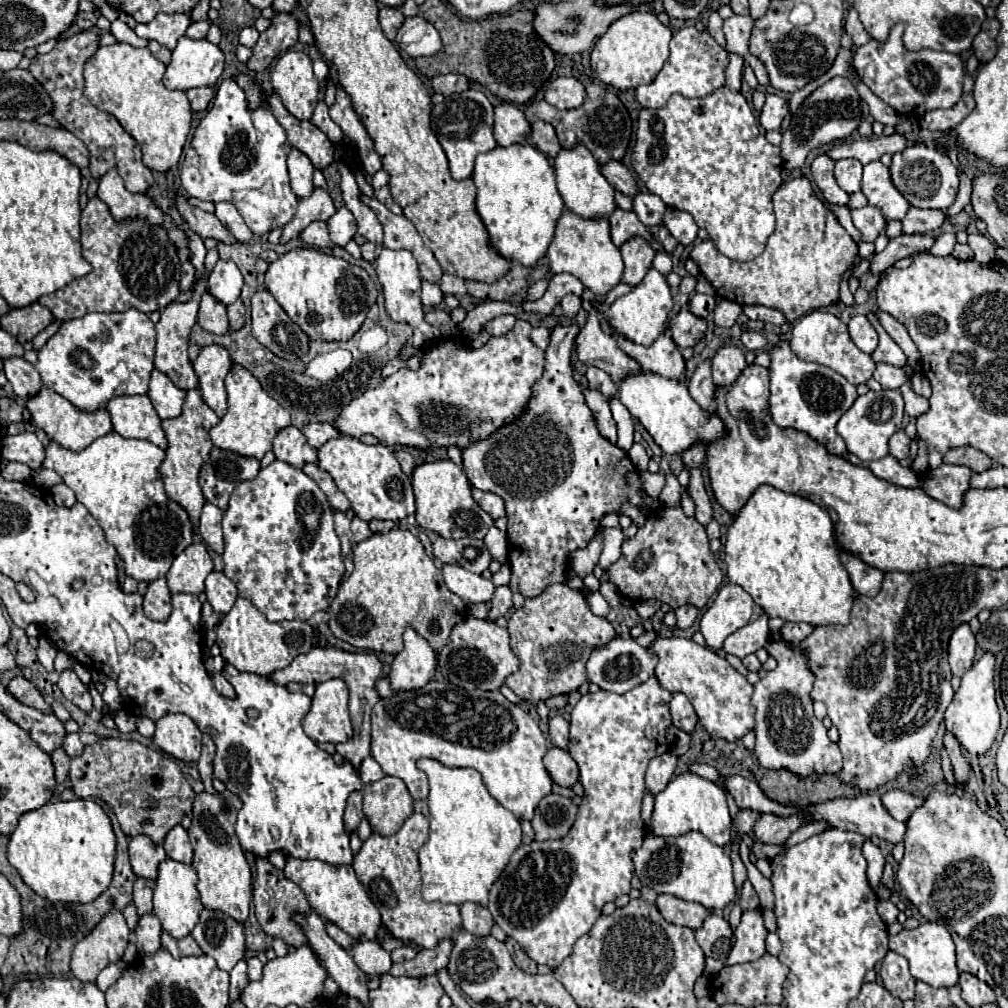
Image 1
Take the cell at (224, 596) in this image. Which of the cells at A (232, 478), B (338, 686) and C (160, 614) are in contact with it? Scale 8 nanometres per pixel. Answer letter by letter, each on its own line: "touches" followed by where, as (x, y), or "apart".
A: apart
B: apart
C: apart

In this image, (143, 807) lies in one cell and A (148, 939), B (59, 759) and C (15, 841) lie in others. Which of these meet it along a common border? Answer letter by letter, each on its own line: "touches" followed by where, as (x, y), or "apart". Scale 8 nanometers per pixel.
A: apart
B: touches (68, 768)
C: touches (85, 797)

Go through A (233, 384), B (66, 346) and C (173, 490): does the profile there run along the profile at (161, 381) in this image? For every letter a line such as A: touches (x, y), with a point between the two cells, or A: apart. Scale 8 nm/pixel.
A: apart
B: touches (149, 381)
C: touches (181, 409)

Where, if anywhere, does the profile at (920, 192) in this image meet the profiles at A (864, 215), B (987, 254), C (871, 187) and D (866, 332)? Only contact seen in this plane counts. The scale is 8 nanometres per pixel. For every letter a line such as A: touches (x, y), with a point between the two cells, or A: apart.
A: apart
B: apart
C: touches (897, 189)
D: apart

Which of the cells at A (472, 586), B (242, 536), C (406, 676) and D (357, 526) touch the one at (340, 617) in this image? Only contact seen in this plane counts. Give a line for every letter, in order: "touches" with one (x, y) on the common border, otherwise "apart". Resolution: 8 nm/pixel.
A: touches (452, 591)
B: touches (336, 594)
C: touches (418, 635)
D: touches (362, 540)

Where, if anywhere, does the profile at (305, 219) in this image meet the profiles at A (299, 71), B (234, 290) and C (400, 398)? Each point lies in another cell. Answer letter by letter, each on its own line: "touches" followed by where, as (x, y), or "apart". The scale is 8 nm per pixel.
A: apart
B: apart
C: apart

